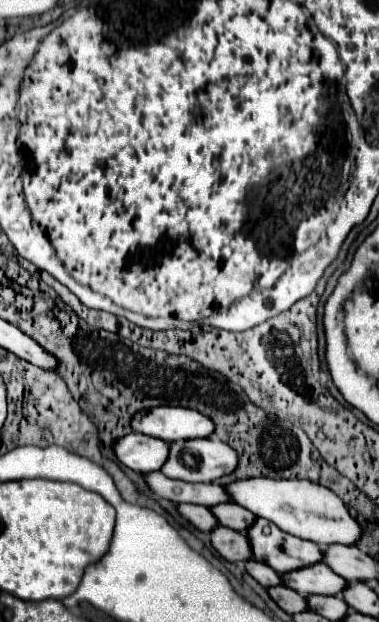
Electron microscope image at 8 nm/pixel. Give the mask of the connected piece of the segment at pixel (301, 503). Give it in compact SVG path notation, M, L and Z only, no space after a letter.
M265 477L265 479L243 479L243 481L227 485L227 489L235 493L237 505L243 505L257 517L269 519L275 525L279 525L279 529L295 537L313 541L319 547L329 547L333 543L355 545L363 535L361 525L349 515L347 503L337 493L333 493L331 489L319 483L301 481L301 479L267 479Z

